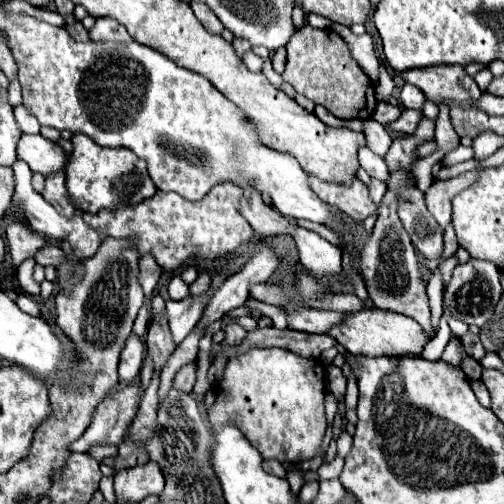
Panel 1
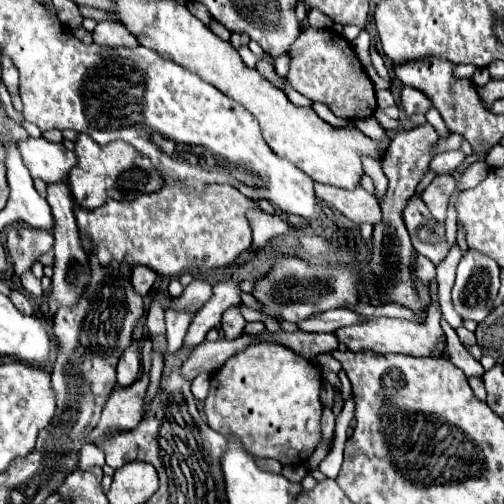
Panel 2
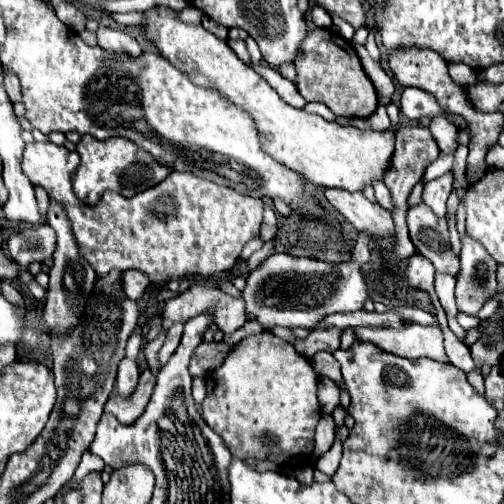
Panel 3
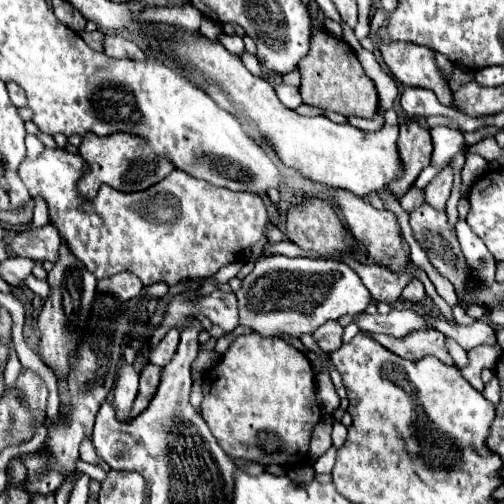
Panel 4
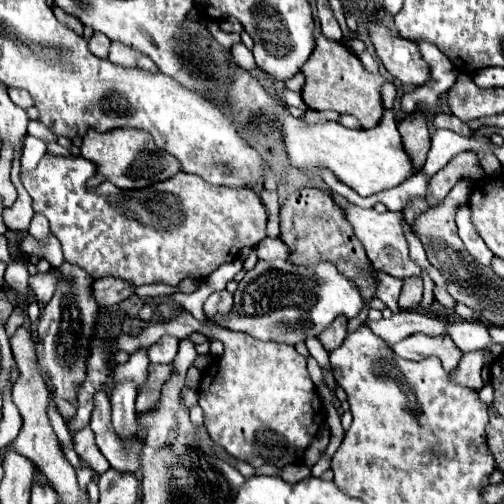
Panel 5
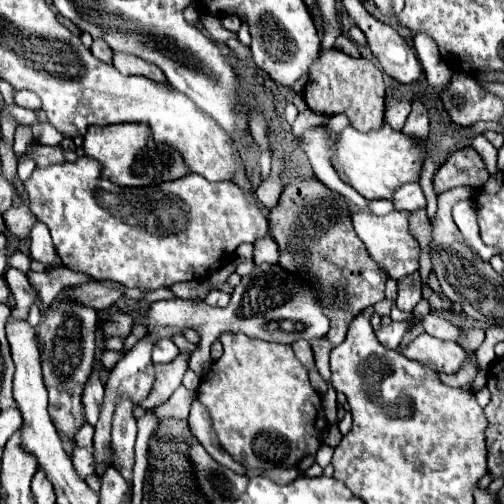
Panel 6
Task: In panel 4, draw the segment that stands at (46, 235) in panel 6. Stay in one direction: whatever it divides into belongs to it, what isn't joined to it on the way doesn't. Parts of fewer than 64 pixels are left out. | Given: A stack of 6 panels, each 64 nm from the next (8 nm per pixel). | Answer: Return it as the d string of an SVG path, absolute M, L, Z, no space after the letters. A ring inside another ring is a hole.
M38 196L38 198L34 198L34 218L32 218L32 226L34 228L40 228L40 226L46 226L48 222L50 222L50 216L48 216L46 200L42 200Z

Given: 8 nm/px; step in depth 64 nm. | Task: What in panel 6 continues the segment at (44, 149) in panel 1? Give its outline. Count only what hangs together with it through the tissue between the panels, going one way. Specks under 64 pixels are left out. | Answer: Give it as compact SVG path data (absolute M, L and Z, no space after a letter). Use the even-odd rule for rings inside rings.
M78 158L76 162L60 162L60 164L52 164L46 168L36 168L32 172L32 176L26 180L26 192L28 192L28 200L30 200L30 210L44 220L44 224L48 226L54 246L60 252L60 258L64 262L66 268L74 270L74 272L84 272L88 276L92 276L94 280L114 280L124 284L126 288L162 288L162 286L172 286L178 282L186 282L186 280L206 280L212 272L216 272L218 268L222 268L224 264L234 260L234 252L240 244L254 244L256 240L264 238L268 234L268 218L262 212L258 200L254 194L244 192L242 188L236 188L234 182L218 182L212 184L208 180L204 180L202 176L196 174L186 174L178 180L172 182L162 182L160 186L144 186L144 188L120 188L116 184L112 184L110 180L102 180L100 178L100 164L92 158Z

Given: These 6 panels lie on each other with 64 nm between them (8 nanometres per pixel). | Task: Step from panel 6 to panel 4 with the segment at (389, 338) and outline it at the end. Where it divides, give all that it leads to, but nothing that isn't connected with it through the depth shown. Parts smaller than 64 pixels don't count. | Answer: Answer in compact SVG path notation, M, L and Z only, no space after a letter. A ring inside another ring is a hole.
M392 308L388 314L366 314L360 316L342 316L338 324L358 324L360 330L366 332L384 332L392 336L406 336L412 330L418 328L430 328L414 310L396 310Z

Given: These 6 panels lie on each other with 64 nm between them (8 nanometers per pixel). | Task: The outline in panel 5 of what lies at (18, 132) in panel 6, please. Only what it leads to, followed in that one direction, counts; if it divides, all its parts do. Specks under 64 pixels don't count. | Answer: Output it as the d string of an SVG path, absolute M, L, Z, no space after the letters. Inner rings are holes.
M22 152L14 155L12 161L12 184L16 186L18 190L18 200L14 202L14 206L6 208L4 210L4 224L10 228L10 230L16 230L16 232L26 232L28 226L30 226L30 220L34 216L34 210L32 210L32 198L26 194L22 182L20 182L20 157Z

